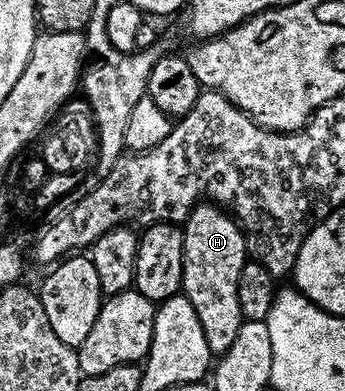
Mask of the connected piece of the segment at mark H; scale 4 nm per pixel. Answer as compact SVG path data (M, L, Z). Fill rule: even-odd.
M200 201L182 224L184 232L184 265L180 286L182 294L197 310L213 356L219 357L238 337L238 329L245 323L238 301L238 279L244 264L249 262L248 241L244 229L223 206Z

